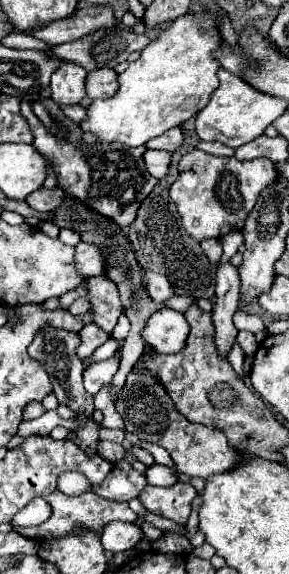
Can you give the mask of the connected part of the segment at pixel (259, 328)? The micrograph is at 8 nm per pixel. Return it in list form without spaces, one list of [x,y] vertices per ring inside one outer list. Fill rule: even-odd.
[[[239,310],[239,312],[235,314],[235,326],[237,326],[237,330],[249,330],[249,332],[253,332],[253,334],[267,330],[265,324],[263,324],[263,320],[261,320],[259,316],[247,314],[247,312],[243,312],[243,310]]]

